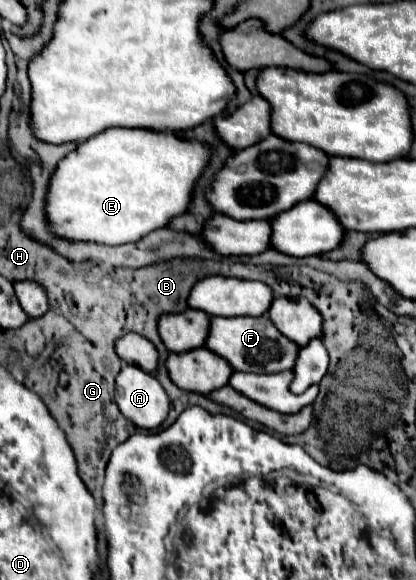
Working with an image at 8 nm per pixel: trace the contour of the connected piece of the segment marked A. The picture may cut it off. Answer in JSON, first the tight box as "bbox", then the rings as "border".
{"bbox":[115,364,169,428],"border":[[[125,364],[117,376],[115,402],[139,428],[157,428],[169,414],[169,396],[159,380],[133,364]]]}

